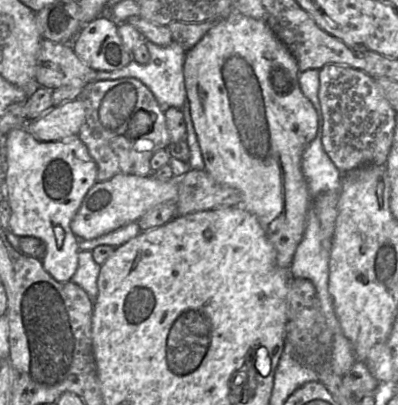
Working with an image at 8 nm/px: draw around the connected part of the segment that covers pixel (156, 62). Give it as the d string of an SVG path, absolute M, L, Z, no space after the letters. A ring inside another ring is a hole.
M146 41L150 60L146 64L139 64L133 59L123 68L113 71L97 71L96 80L115 80L131 77L140 80L155 96L164 108L174 107L182 109L186 98L184 84L183 64L186 51L175 41L167 46L158 46L151 41Z

